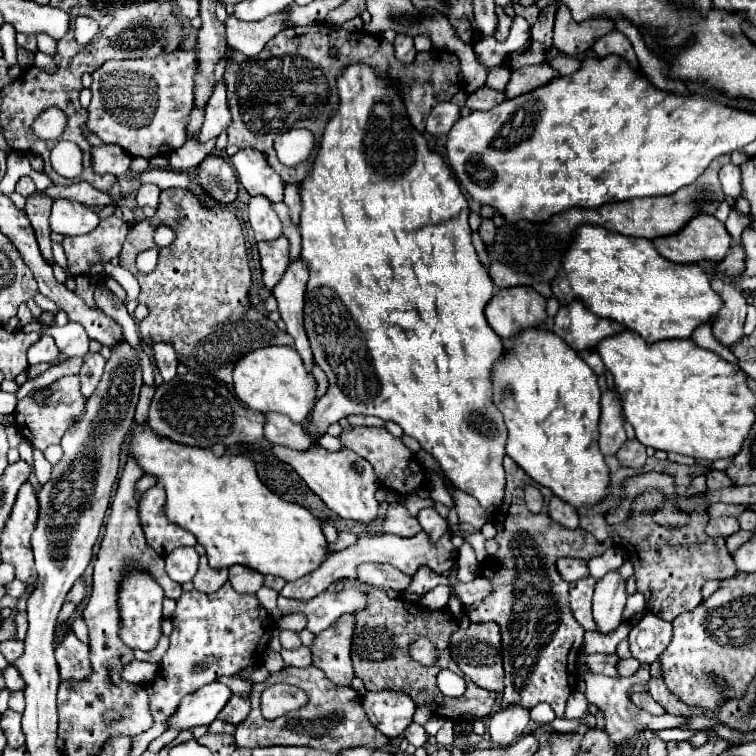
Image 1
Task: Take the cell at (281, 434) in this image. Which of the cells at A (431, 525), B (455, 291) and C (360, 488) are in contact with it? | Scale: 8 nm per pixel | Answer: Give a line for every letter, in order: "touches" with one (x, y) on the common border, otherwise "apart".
A: apart
B: touches (307, 434)
C: touches (291, 448)

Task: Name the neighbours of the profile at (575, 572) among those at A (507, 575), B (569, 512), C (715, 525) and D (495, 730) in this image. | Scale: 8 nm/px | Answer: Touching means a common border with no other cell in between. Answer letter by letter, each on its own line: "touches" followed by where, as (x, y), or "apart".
A: touches (559, 572)
B: apart
C: apart
D: apart

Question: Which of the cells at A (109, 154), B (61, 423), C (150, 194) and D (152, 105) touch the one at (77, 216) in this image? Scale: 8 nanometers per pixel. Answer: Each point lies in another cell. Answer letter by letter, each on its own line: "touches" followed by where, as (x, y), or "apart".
A: apart
B: apart
C: apart
D: apart

